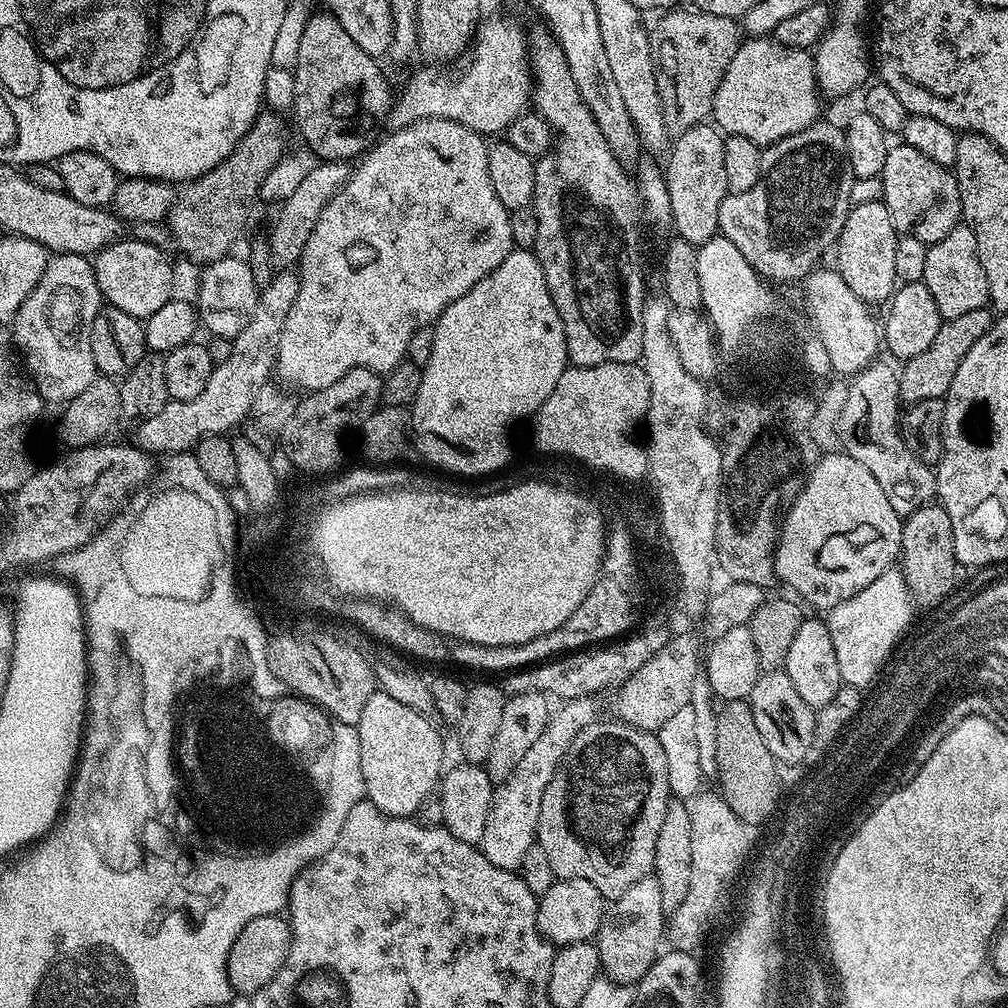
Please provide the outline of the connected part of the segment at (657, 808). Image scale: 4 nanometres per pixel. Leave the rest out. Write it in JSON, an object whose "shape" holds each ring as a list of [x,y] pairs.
{"shape":[[[593,722],[588,728],[583,728],[572,740],[571,746],[560,760],[560,764],[554,770],[550,782],[546,786],[546,792],[542,794],[542,806],[538,814],[536,826],[536,840],[538,848],[544,851],[548,864],[552,867],[553,877],[562,880],[573,880],[574,878],[586,878],[586,882],[594,882],[598,886],[600,895],[605,901],[617,900],[634,882],[646,878],[653,871],[654,846],[658,842],[658,830],[662,830],[662,818],[666,818],[666,806],[670,799],[667,784],[666,755],[663,754],[662,746],[659,745],[657,737],[650,732],[641,732],[638,728],[631,728],[623,722],[611,722],[612,724],[600,724]]]}

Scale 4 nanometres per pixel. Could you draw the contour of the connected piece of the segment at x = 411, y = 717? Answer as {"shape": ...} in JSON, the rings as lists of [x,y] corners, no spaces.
{"shape":[[[382,691],[371,696],[362,709],[360,723],[355,725],[368,803],[388,816],[408,818],[418,811],[422,801],[433,795],[445,767],[444,744],[438,729],[436,724],[426,722],[422,714],[402,706],[402,702],[394,702]]]}

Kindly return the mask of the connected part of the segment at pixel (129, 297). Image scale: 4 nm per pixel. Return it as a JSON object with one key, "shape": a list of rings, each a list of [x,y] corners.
{"shape":[[[121,238],[99,253],[95,257],[94,265],[103,299],[111,307],[125,311],[141,322],[154,314],[154,310],[162,310],[162,306],[166,306],[166,302],[173,299],[172,265],[169,257],[164,257],[152,244]]]}

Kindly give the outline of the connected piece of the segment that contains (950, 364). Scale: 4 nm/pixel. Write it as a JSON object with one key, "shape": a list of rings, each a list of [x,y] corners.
{"shape":[[[983,307],[962,314],[961,317],[941,321],[930,346],[914,358],[905,361],[901,367],[903,370],[899,371],[897,380],[900,399],[903,403],[912,405],[922,400],[943,399],[947,395],[962,357],[969,352],[974,342],[991,328],[994,318],[989,313],[991,314],[991,311]]]}

